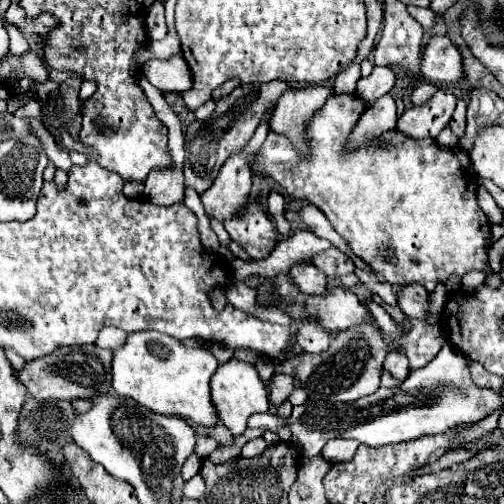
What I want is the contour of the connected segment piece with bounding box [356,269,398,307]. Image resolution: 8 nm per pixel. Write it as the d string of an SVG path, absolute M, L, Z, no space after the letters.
M356 269L356 275L358 279L372 291L372 293L378 293L388 305L392 307L398 307L398 289L384 283L384 281L378 281L370 271L362 271L362 269Z

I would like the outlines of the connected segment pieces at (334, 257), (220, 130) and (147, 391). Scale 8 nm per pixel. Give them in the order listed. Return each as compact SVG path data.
M330 247L314 257L314 265L324 273L334 273L334 277L342 277L342 273L354 273L354 263L336 247Z
M270 81L264 85L238 85L228 97L216 103L216 111L206 121L192 121L184 135L184 179L186 187L194 187L204 193L216 179L222 163L236 151L240 151L254 135L256 127L268 113L268 109L278 101L278 97L288 91L290 85L284 81Z
M156 331L130 333L126 345L114 351L112 387L120 397L130 397L154 413L214 429L220 423L210 399L210 377L216 369L218 359L208 349L188 349L178 339Z

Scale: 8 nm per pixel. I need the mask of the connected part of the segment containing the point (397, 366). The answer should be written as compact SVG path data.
M390 349L388 355L386 355L386 361L384 361L384 369L388 369L394 377L408 377L410 373L410 365L408 365L408 359L404 355L404 351L398 351L398 349Z

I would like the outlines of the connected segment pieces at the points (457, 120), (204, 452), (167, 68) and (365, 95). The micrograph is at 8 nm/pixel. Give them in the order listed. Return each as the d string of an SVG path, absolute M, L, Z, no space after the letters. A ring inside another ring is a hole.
M458 99L456 101L456 109L452 113L452 119L450 119L448 127L452 129L452 133L456 137L462 137L464 135L464 127L466 127L466 101L464 99Z
M198 435L198 443L196 443L196 455L200 459L206 459L214 449L218 447L218 441L214 437L208 437L208 435Z
M181 53L164 61L146 61L144 77L162 93L180 93L192 87L192 74Z
M374 67L374 71L368 77L362 77L356 83L356 97L360 97L366 107L372 105L378 97L382 97L384 93L388 93L394 85L396 77L394 71L388 67Z

